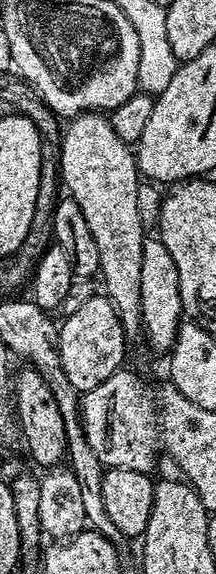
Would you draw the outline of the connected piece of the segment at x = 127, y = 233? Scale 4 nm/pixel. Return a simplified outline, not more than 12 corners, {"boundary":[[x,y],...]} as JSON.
{"boundary":[[80,113],[60,181],[100,251],[105,296],[142,327],[138,162],[109,116]]}

